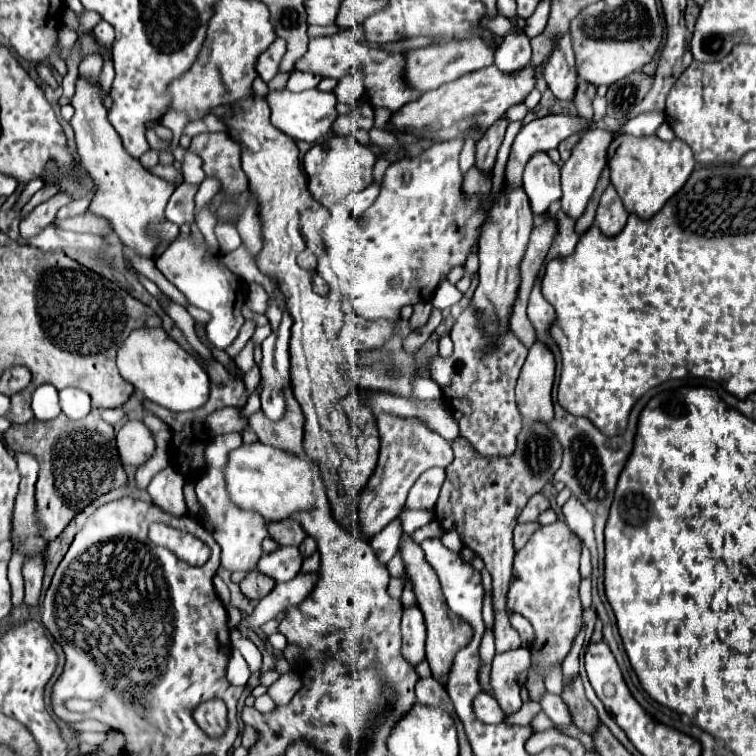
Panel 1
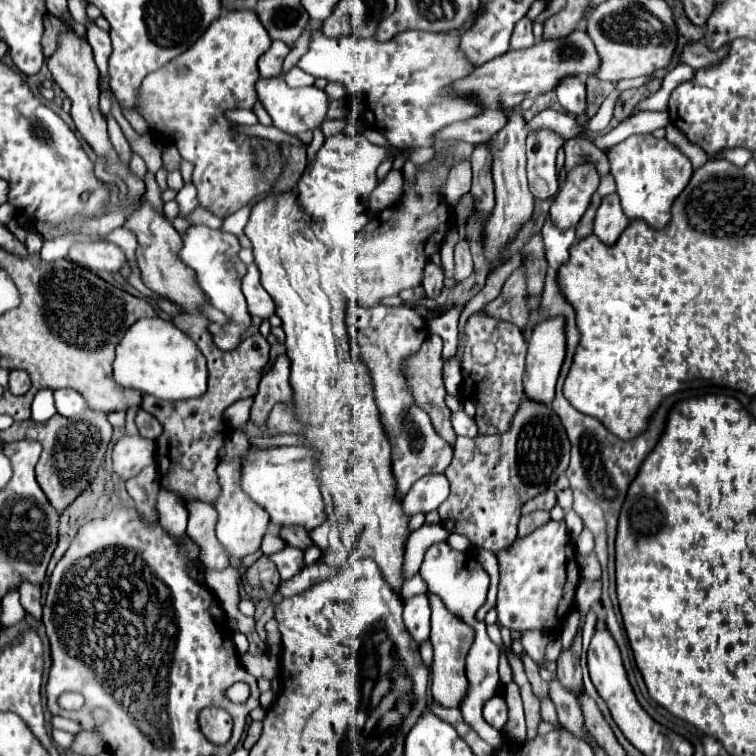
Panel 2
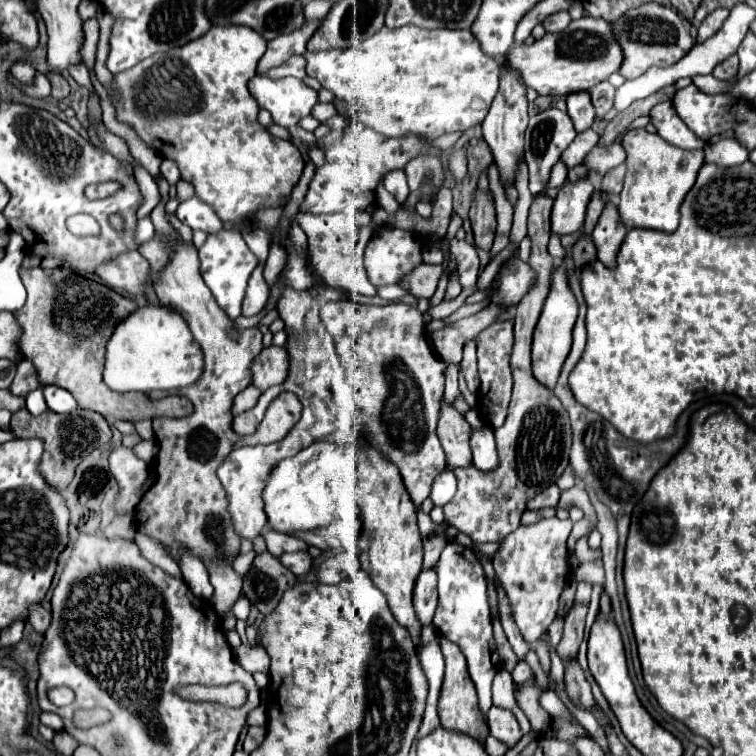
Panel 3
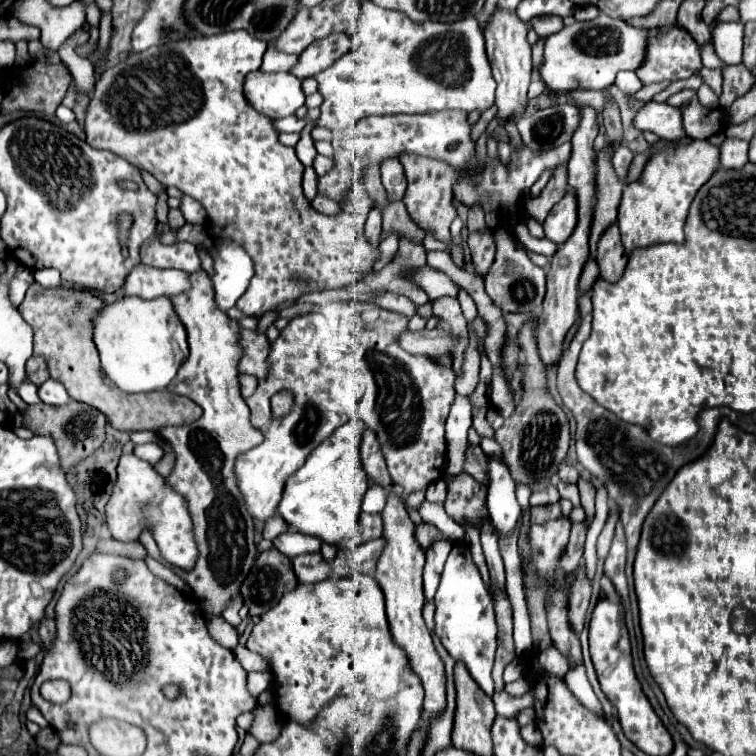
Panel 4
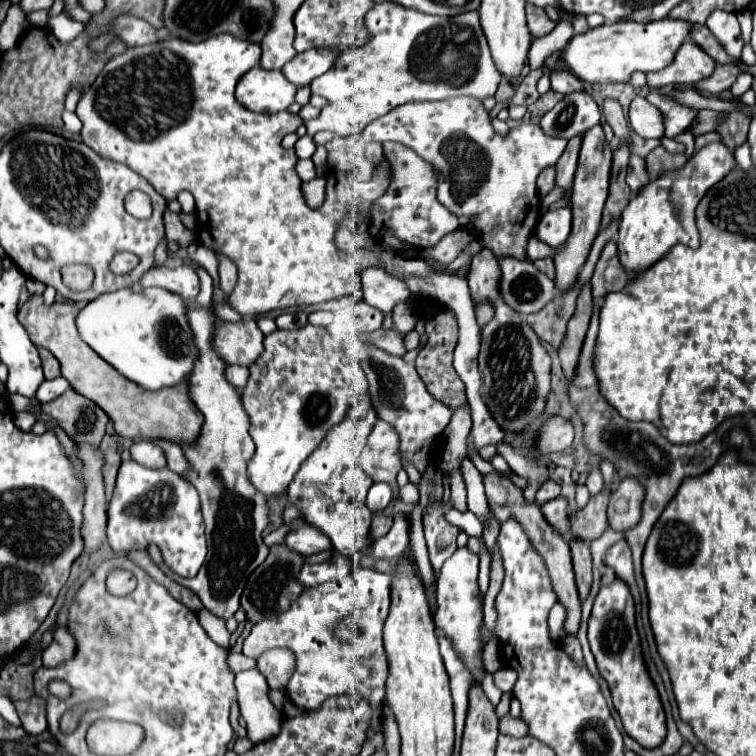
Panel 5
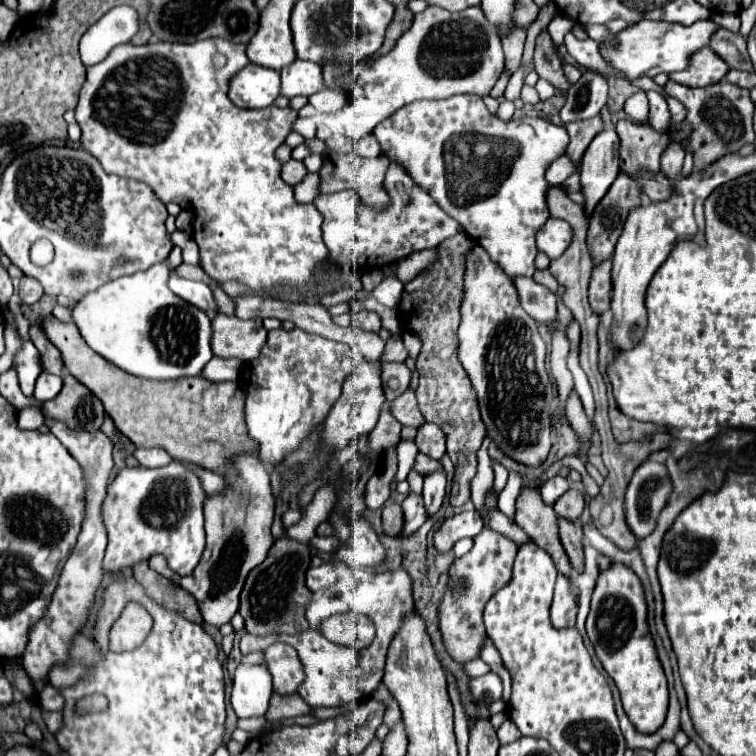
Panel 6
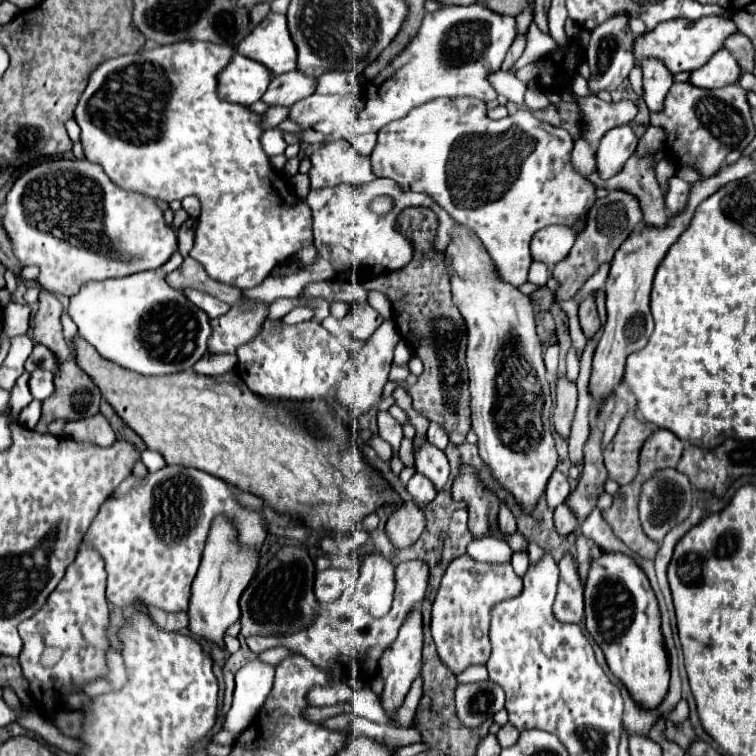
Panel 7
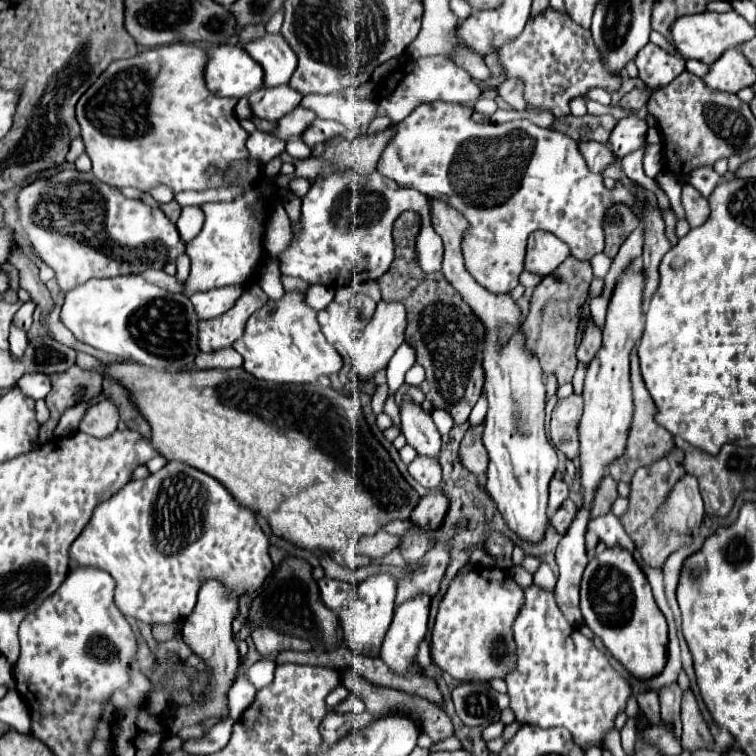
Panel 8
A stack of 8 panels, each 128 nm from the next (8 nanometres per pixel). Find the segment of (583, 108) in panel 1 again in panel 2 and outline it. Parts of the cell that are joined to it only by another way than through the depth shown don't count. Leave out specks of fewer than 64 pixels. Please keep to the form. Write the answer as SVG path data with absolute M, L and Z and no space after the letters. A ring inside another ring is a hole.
M590 76L586 80L586 116L592 118L596 114L596 110L600 108L600 104L604 102L604 98L612 92L612 82L602 82L602 80L594 80L594 76Z

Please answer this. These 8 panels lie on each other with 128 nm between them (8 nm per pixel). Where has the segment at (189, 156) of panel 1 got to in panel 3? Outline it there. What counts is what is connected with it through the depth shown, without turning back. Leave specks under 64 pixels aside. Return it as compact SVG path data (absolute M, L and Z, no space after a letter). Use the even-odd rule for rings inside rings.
M198 196L180 202L176 208L176 218L192 230L202 230L206 234L218 232L222 228L222 220L214 214L214 210L208 204L200 202Z

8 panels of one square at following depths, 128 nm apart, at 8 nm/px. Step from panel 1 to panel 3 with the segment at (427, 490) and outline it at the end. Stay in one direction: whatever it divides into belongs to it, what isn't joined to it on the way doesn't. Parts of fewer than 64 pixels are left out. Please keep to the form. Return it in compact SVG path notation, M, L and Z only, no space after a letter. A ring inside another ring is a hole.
M446 468L440 476L434 478L432 490L430 490L430 500L434 506L446 506L456 492L456 478L452 476L452 468Z

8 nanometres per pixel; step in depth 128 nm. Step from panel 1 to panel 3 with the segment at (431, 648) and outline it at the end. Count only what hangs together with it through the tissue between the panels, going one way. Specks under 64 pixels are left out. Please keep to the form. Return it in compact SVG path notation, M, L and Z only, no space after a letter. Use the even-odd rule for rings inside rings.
M440 634L440 648L444 654L444 662L446 662L446 672L444 672L444 682L442 682L442 692L440 692L440 702L438 702L438 716L444 728L456 728L460 732L468 732L468 736L472 738L480 738L484 740L488 736L488 726L486 720L480 720L480 710L478 710L478 700L476 700L476 690L474 684L468 676L466 670L466 658L460 652L458 644L452 644L450 640L444 640L444 636Z

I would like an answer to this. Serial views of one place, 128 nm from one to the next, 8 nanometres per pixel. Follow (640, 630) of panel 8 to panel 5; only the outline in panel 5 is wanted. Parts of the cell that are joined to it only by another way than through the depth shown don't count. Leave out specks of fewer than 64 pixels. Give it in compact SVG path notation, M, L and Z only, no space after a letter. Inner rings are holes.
M616 578L610 586L600 588L588 620L588 641L598 664L598 672L608 682L614 708L620 714L626 734L644 748L658 748L666 740L664 708L644 666L634 622L634 600L622 580Z

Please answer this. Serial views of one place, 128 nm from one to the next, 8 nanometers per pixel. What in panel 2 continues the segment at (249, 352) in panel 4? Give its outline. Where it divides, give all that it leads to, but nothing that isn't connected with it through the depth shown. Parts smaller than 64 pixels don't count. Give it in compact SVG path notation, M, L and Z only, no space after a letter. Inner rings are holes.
M278 356L272 370L260 380L258 394L254 396L254 404L250 410L250 422L258 428L266 428L266 420L274 404L290 402L290 360L288 356Z

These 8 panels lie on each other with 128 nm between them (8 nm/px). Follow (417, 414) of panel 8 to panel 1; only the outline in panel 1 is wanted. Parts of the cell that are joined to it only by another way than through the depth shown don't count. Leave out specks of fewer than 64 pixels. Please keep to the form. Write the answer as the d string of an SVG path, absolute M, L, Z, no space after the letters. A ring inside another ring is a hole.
M414 606L402 614L402 656L412 666L424 660L424 618Z

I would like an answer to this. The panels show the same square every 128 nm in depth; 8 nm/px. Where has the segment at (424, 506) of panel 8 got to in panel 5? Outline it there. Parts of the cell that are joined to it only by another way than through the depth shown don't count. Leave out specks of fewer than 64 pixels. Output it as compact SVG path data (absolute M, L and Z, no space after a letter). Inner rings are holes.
M374 514L372 516L372 528L370 528L370 540L384 536L388 532L388 528L392 528L392 518L384 516L384 514Z

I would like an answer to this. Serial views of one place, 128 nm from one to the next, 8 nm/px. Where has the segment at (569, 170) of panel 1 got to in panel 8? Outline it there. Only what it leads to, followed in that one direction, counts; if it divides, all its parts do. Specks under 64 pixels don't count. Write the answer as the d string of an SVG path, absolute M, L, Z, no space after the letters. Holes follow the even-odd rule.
M536 230L528 238L528 252L526 252L524 268L540 276L546 276L554 272L556 266L562 264L568 254L570 254L570 248L566 242L562 242L552 232Z

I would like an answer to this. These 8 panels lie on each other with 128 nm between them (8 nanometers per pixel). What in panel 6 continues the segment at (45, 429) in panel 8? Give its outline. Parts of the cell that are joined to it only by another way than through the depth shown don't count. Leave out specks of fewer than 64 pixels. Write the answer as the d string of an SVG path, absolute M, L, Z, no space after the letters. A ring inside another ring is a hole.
M64 372L64 388L54 400L44 402L44 412L54 420L64 422L72 430L100 430L104 422L102 402L82 384Z

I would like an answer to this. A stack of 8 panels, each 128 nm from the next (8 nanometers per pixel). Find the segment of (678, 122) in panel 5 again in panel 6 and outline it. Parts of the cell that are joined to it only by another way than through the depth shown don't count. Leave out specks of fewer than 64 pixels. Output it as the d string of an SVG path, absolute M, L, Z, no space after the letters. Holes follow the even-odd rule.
M646 92L648 100L650 100L650 120L648 124L656 130L656 132L668 132L670 130L670 110L666 100L658 94L658 92Z

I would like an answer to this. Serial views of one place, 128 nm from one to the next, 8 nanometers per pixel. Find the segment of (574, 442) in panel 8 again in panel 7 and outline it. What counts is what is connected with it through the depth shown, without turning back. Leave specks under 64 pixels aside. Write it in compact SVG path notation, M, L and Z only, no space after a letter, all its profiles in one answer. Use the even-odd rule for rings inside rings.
M558 376L556 378L556 408L554 408L554 424L556 430L568 438L570 432L570 422L574 418L574 410L576 410L576 384L572 380L568 380L566 376Z

